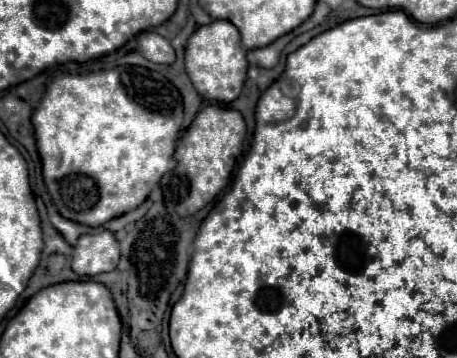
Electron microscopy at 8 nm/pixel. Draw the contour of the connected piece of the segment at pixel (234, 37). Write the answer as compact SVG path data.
M213 20L207 26L199 26L191 34L185 48L185 70L195 90L205 100L217 100L217 102L229 104L241 94L243 82L247 78L245 54L247 50L241 44L239 30L235 30L235 26L231 26L231 22L227 20Z

